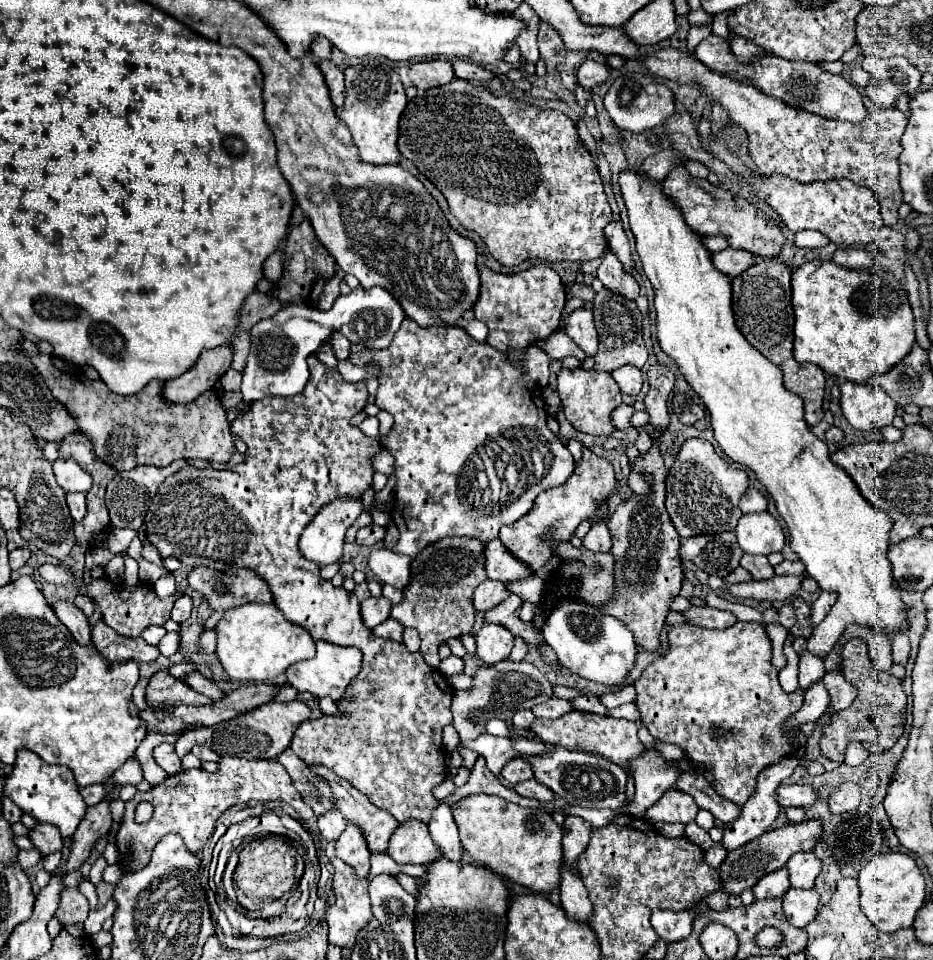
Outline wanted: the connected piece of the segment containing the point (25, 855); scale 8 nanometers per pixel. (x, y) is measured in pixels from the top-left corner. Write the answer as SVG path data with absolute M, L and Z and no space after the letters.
M20 850L18 862L20 862L22 870L28 872L32 866L36 866L40 862L40 852L36 852L36 850Z

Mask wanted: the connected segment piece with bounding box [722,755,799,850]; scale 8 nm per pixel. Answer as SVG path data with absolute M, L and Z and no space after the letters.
M790 755L786 758L783 758L780 762L770 765L758 776L758 786L754 790L754 794L748 798L748 802L744 804L742 808L742 814L738 820L726 824L726 830L724 830L724 838L722 838L722 844L726 846L726 850L734 850L758 836L762 836L764 832L768 832L774 824L774 820L778 818L778 814L782 812L778 800L776 800L776 788L781 784L783 780L790 777L796 767L799 765L799 759Z

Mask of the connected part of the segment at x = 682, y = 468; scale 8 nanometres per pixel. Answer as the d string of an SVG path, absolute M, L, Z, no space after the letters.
M690 438L682 444L676 462L666 476L666 510L682 538L734 530L738 518L742 516L738 500L746 488L746 470L720 458L708 440Z

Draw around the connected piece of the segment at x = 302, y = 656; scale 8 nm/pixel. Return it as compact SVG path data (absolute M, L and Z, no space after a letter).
M244 604L224 612L224 618L216 624L216 656L236 682L270 682L282 674L288 666L314 656L314 640L306 628L288 622L274 604Z

